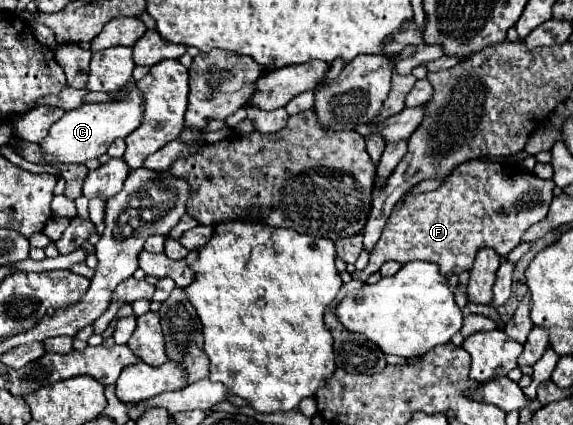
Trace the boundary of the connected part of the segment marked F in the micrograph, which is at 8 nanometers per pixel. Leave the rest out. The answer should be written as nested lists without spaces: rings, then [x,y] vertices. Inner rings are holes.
[[[470,160],[462,166],[456,166],[452,174],[444,180],[444,184],[434,192],[424,194],[410,194],[404,204],[398,202],[392,216],[388,218],[380,240],[376,242],[374,250],[370,252],[370,262],[364,270],[356,272],[356,278],[366,282],[372,272],[378,272],[380,266],[388,260],[398,264],[408,264],[412,260],[436,262],[442,270],[442,276],[458,274],[462,270],[470,270],[478,250],[494,248],[502,258],[506,258],[522,240],[522,234],[536,222],[544,220],[550,210],[550,202],[554,198],[554,182],[542,180],[536,174],[518,170],[514,164],[492,162],[492,160]]]

